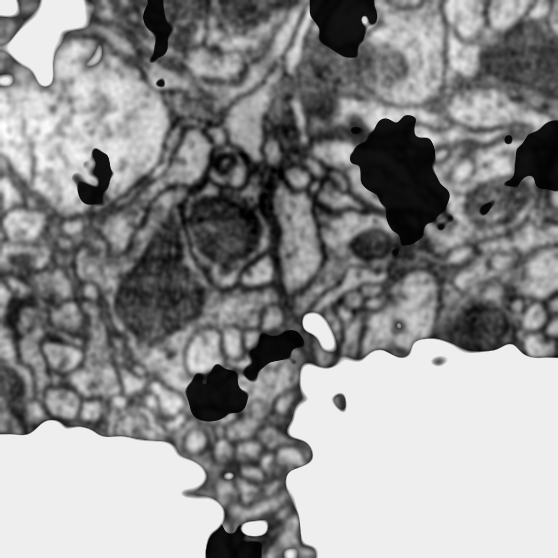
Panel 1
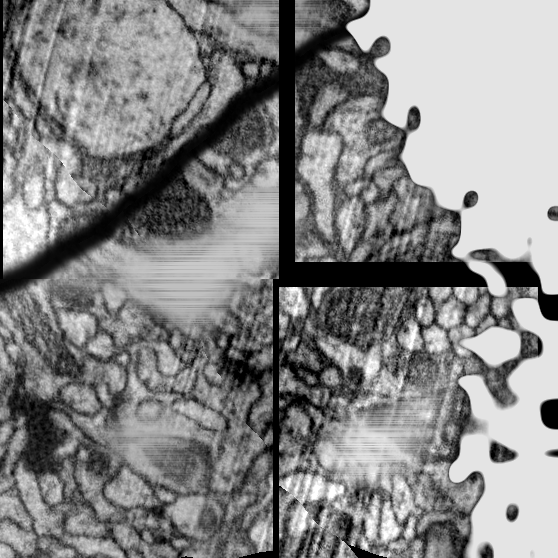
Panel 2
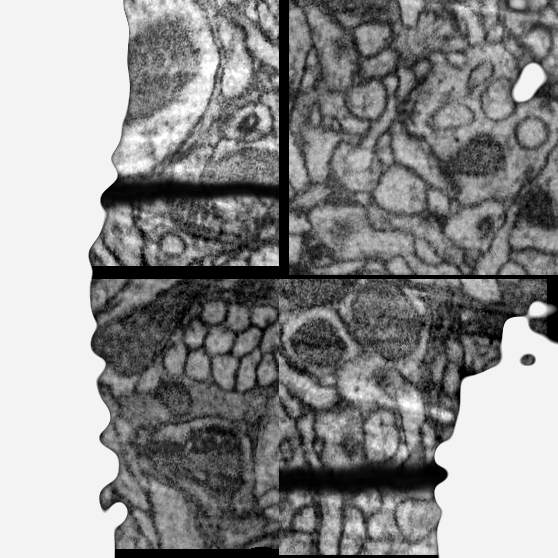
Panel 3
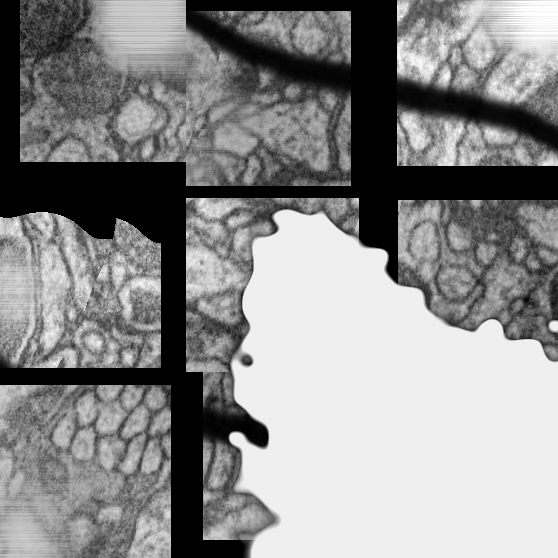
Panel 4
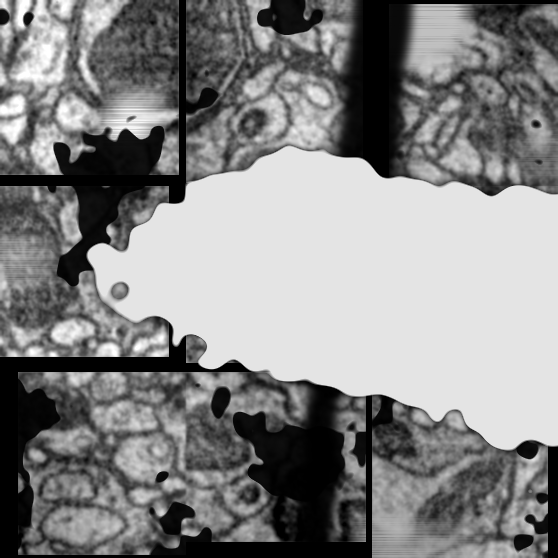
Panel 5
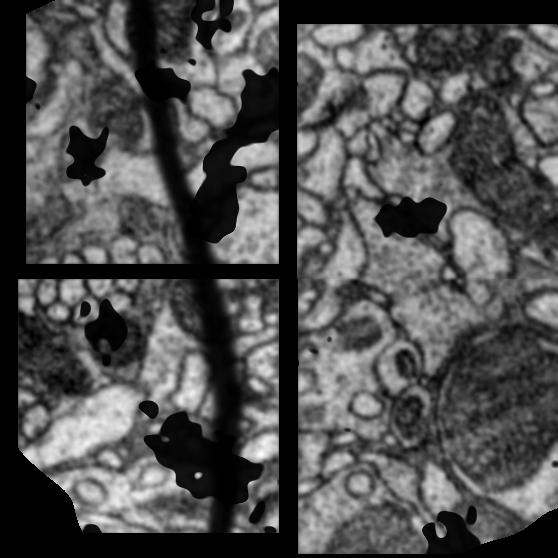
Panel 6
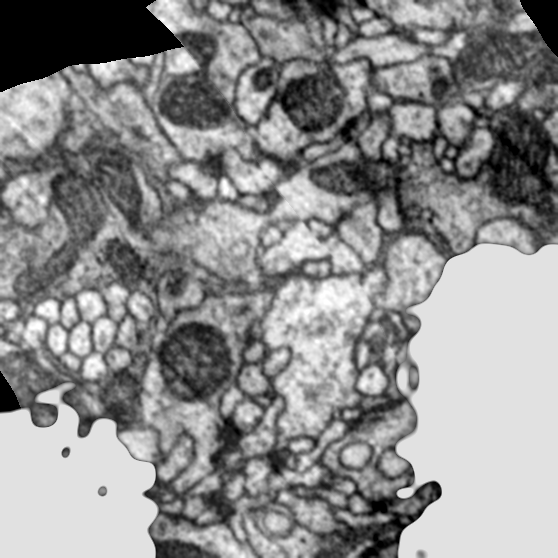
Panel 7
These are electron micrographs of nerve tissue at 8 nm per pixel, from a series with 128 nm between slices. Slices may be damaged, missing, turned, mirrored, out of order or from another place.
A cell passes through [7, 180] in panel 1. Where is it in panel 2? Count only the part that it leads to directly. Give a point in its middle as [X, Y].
[22, 98]

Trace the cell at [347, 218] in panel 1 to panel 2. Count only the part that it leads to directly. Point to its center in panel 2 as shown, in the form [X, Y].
[369, 125]

